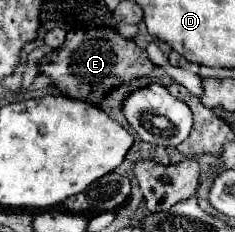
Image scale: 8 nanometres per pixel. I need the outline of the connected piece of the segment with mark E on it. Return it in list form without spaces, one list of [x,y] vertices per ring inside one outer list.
[[[95,28],[95,30],[71,30],[69,40],[57,48],[55,54],[39,66],[39,70],[55,80],[65,96],[97,104],[109,90],[121,84],[121,80],[141,78],[153,70],[147,52],[135,46],[133,40],[123,38],[115,30]]]

